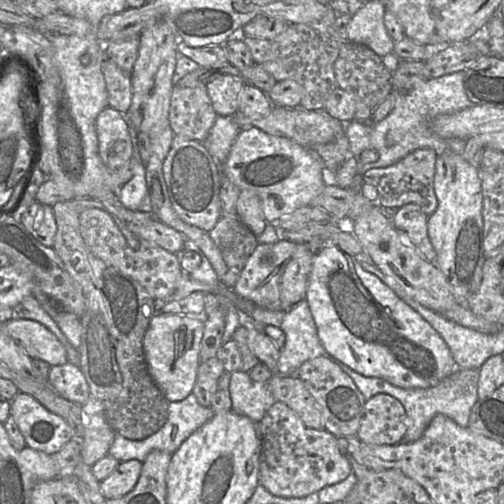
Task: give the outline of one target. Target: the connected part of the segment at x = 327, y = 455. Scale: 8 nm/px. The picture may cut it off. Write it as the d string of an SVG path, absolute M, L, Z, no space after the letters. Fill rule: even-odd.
M275 401L258 424L261 439L259 484L282 498L303 498L343 481L352 473L349 461L340 453L337 438L328 431L311 429L286 404Z

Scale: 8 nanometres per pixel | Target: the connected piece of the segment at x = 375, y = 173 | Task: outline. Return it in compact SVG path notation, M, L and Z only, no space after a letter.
M419 148L409 153L395 164L384 168L373 168L364 172L363 182L376 187L380 207L400 208L406 204L418 205L428 216L438 206L434 192L434 175L437 154L428 148Z

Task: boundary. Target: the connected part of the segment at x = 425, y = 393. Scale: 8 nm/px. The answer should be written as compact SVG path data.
M334 358L331 359L351 377L366 400L378 394L386 394L401 402L405 408L407 425L407 430L402 442L414 442L419 439L433 417L437 414L447 416L461 427L468 427L470 412L478 400L477 384L479 372L477 369L463 369L457 367L436 386L428 388L401 388L383 379L359 374L341 361Z

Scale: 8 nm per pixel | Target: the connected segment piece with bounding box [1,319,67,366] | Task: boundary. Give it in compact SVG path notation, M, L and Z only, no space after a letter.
M10 319L1 326L32 359L43 360L50 366L67 363L66 349L41 323L29 319Z

